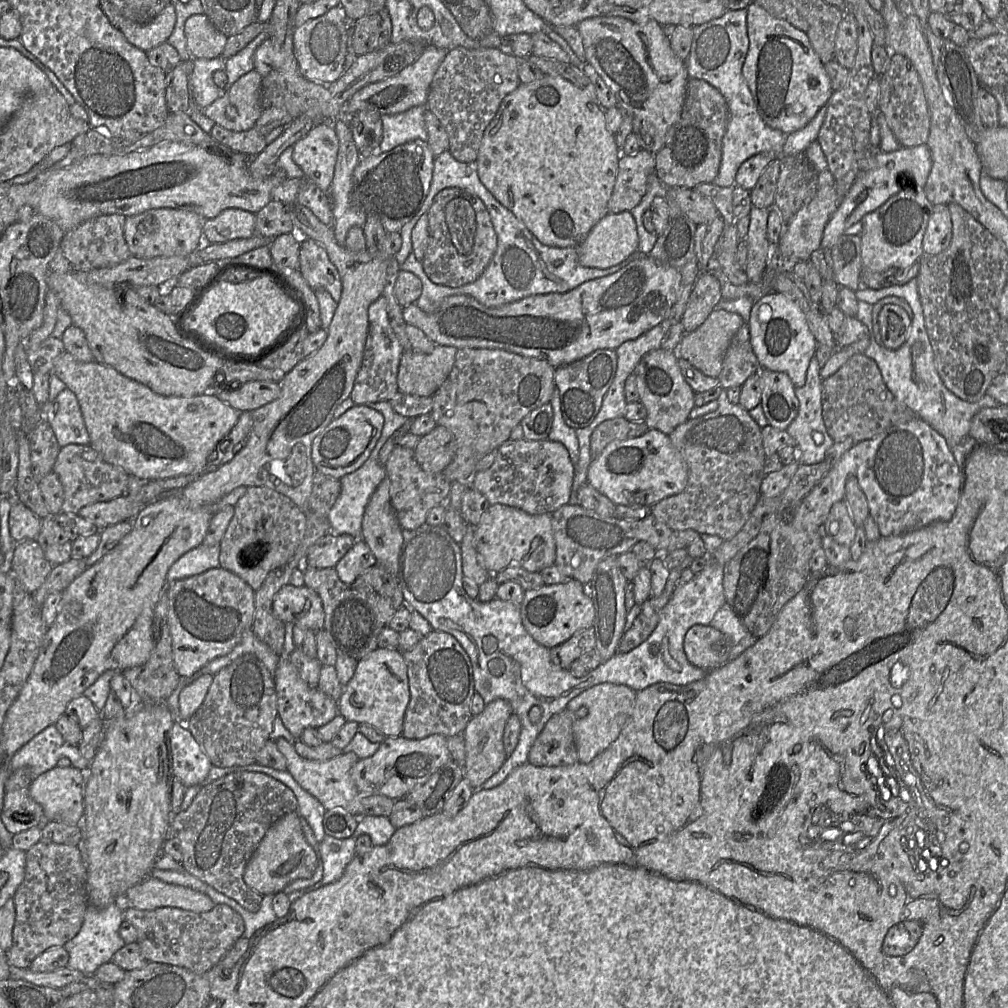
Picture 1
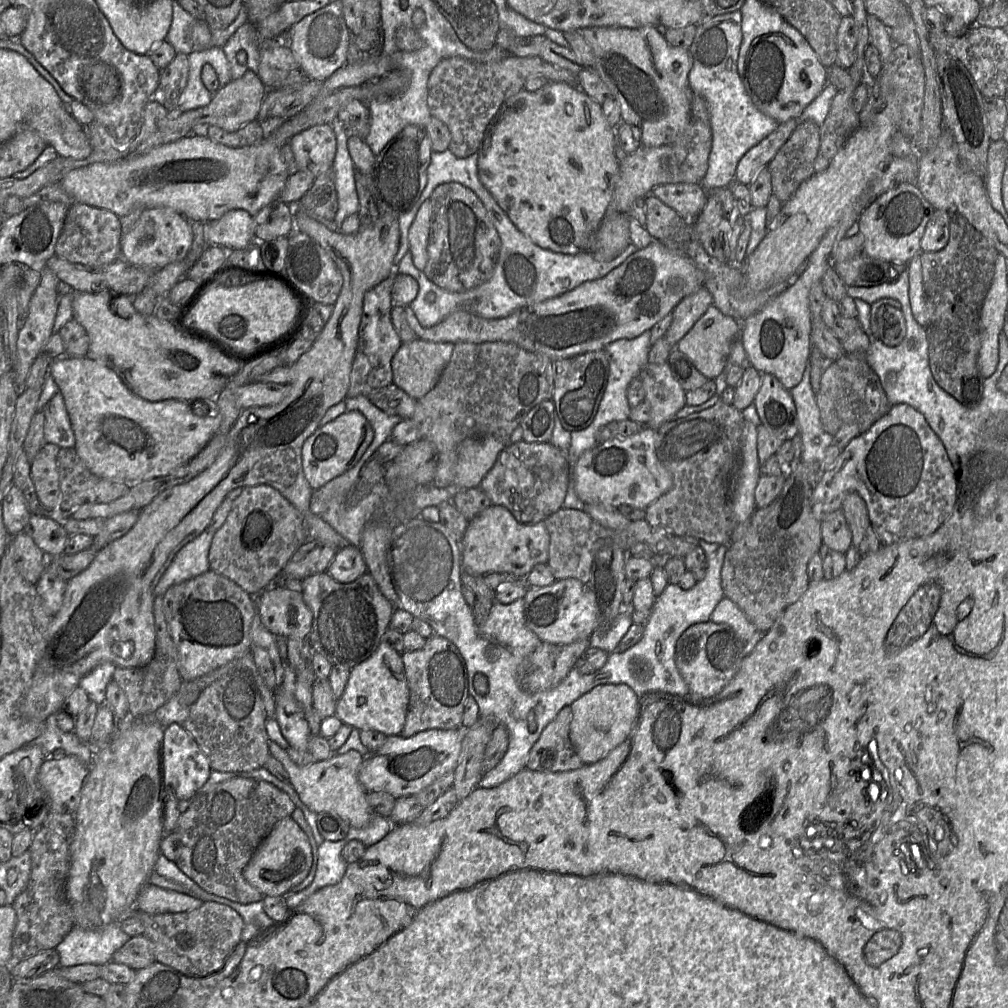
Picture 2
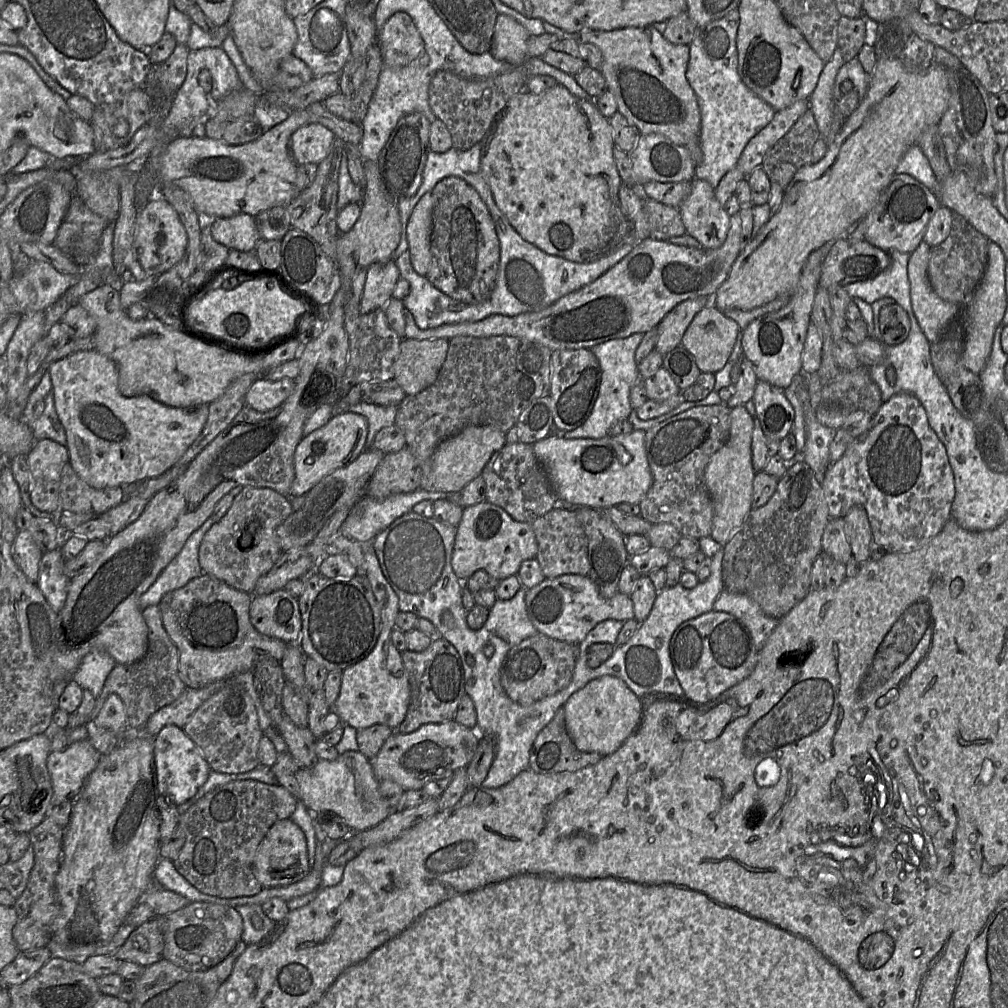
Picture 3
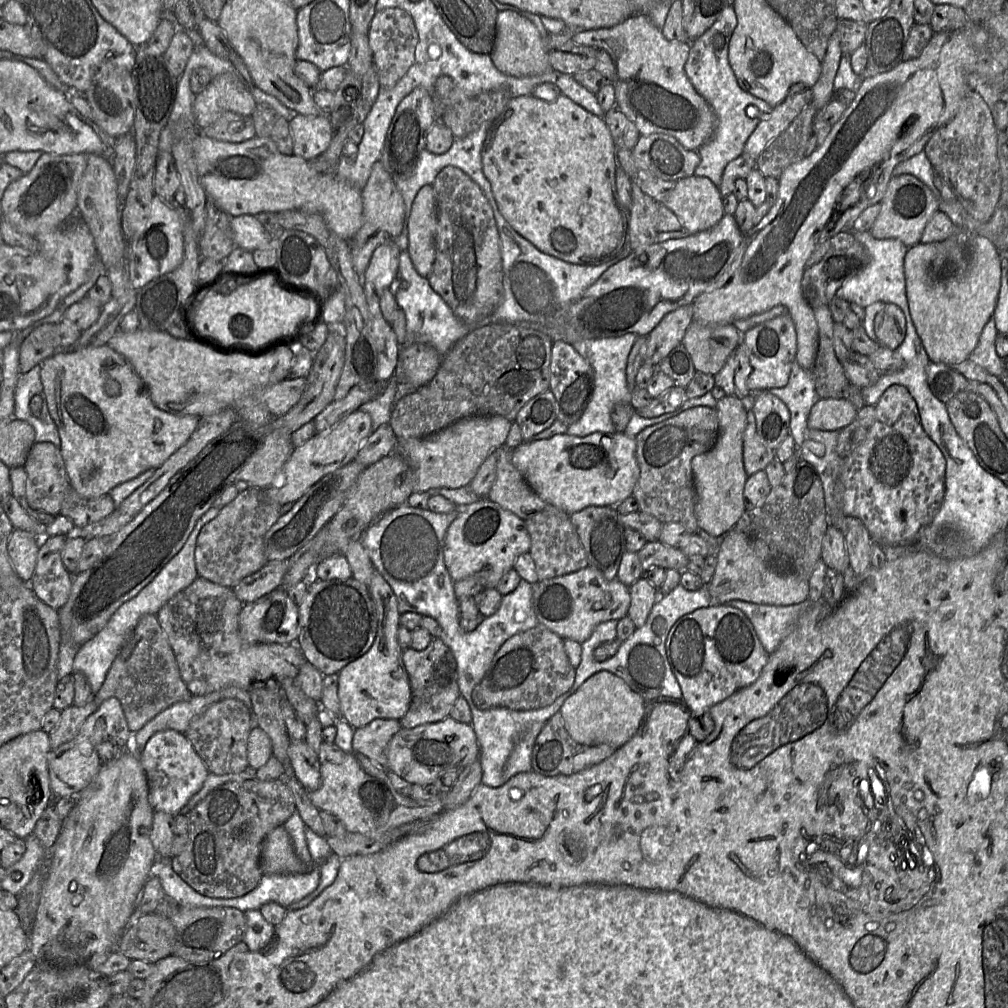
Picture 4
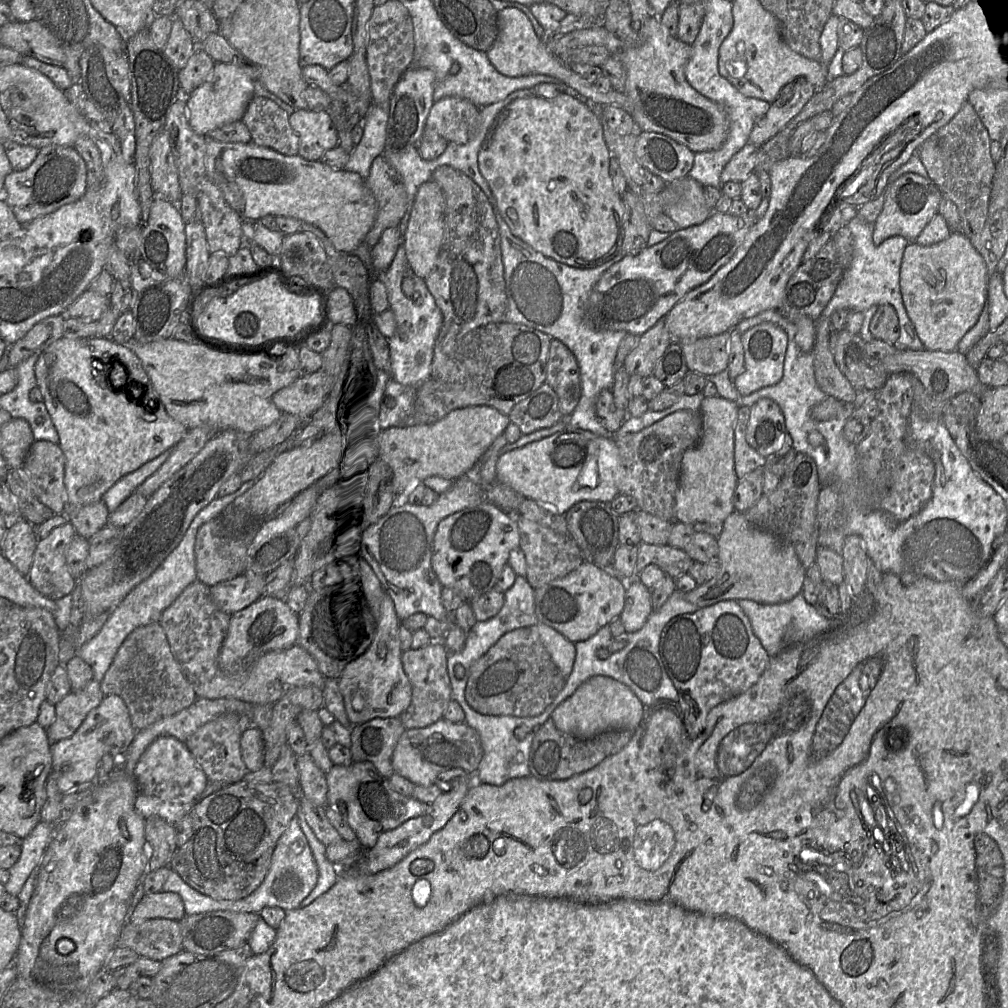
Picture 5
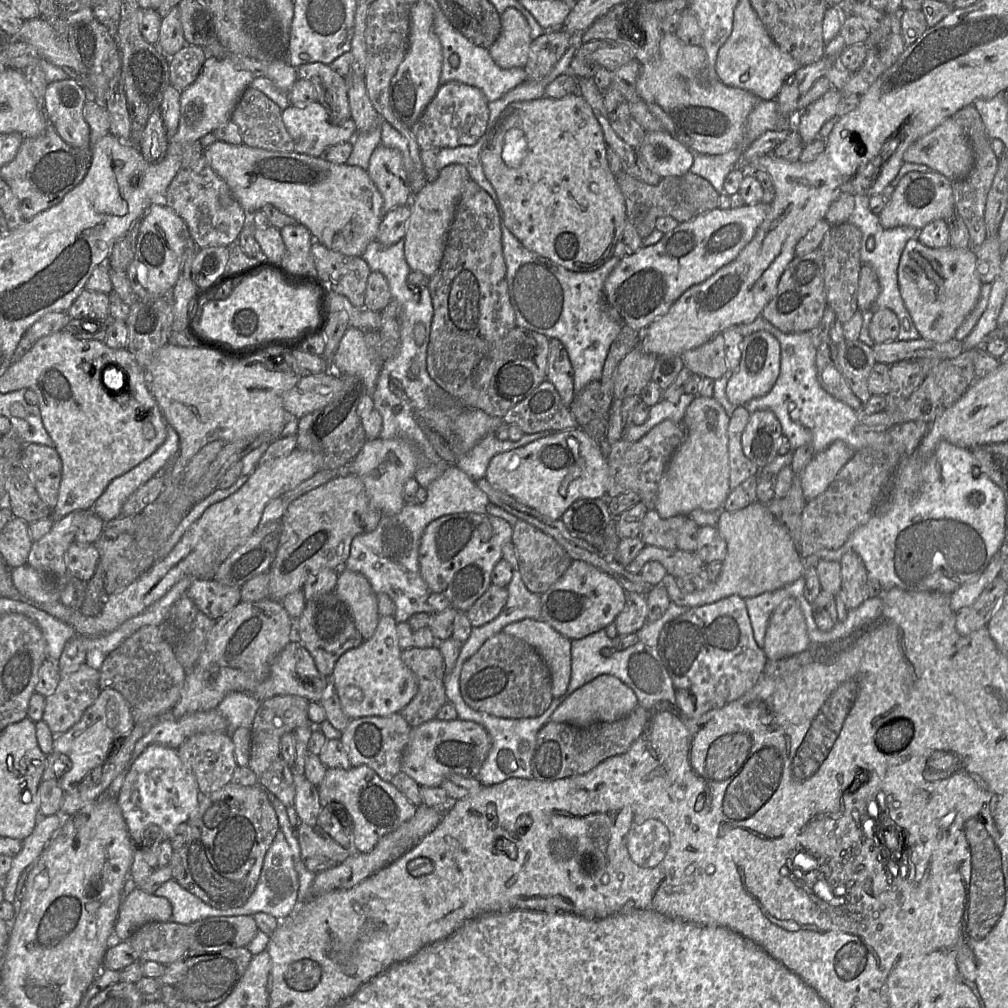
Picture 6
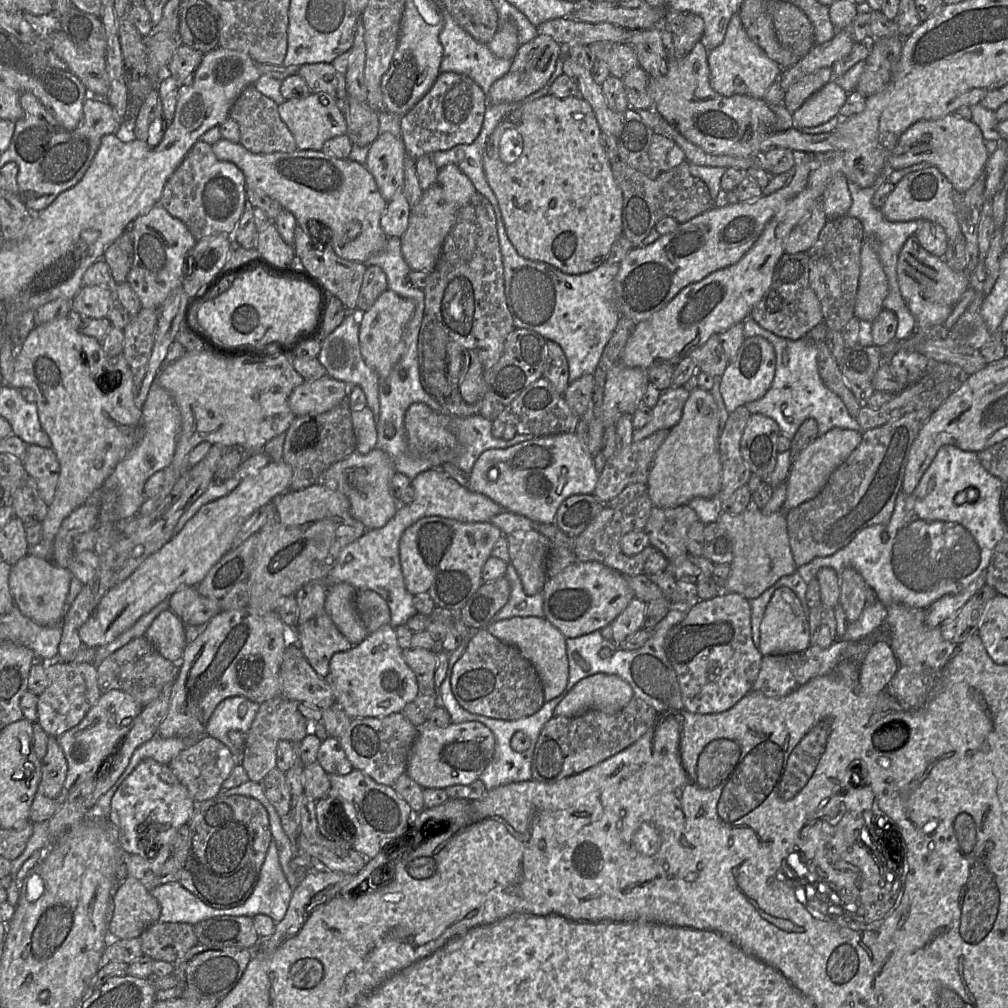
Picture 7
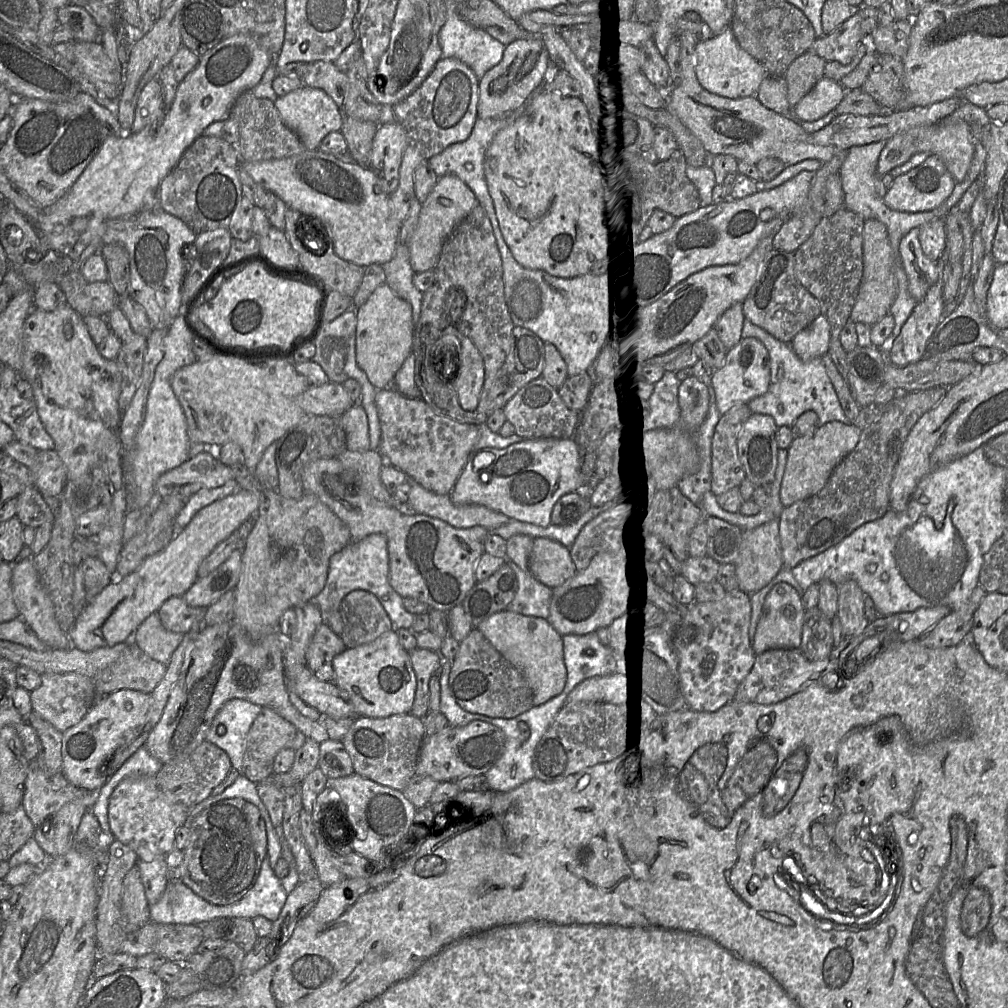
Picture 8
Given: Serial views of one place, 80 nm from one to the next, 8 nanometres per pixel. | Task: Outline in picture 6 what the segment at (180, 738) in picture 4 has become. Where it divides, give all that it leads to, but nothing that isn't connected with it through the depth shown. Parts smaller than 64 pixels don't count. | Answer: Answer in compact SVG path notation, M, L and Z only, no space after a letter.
M161 745L148 747L135 761L116 800L127 824L133 846L143 847L143 835L156 834L155 843L171 840L178 825L188 822L198 808L202 794L192 771L178 756L178 751Z

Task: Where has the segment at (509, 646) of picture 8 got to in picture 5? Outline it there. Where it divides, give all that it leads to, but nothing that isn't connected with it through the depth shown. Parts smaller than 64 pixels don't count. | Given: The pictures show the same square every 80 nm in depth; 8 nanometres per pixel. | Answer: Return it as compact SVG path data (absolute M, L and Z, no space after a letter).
M538 622L536 625L528 628L530 628L533 633L538 633L541 642L549 652L552 660L564 678L567 679L574 667L576 657L575 644L542 622Z

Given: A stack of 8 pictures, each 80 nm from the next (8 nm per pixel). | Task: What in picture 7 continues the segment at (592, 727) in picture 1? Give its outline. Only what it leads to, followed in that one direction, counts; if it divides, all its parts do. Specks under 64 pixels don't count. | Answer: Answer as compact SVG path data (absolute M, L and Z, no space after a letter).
M597 673L577 682L557 705L554 715L573 717L592 709L614 714L633 697L633 689L624 679Z

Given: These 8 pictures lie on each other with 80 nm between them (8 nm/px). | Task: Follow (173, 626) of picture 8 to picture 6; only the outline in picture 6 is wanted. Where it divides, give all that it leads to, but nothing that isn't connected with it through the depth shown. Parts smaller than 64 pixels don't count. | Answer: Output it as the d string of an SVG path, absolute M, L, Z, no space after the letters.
M194 579L185 595L190 597L197 608L211 619L217 620L241 602L240 587L220 584L212 579Z

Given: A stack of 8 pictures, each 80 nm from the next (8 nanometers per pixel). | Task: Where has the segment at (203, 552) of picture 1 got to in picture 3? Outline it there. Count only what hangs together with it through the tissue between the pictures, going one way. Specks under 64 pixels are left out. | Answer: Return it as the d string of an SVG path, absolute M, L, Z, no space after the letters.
M212 513L204 524L191 534L182 550L166 566L149 589L141 595L139 599L141 609L151 605L159 605L167 593L182 588L203 574L199 564L199 546L205 533L214 523Z

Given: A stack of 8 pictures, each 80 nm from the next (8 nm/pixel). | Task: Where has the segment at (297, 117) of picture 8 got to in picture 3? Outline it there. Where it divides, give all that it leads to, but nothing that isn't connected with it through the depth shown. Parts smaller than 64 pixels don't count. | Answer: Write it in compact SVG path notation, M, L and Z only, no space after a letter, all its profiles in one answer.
M318 122L296 130L290 138L291 156L297 165L319 165L329 154L336 136Z

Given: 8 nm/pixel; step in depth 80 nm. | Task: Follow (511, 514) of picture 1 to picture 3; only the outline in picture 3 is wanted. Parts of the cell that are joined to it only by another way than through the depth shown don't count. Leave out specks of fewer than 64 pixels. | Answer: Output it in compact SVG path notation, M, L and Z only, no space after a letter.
M487 501L463 509L462 519L456 527L455 543L452 554L452 568L456 576L464 581L479 570L502 580L517 575L523 561L536 559L538 544L531 523L514 520L504 509Z

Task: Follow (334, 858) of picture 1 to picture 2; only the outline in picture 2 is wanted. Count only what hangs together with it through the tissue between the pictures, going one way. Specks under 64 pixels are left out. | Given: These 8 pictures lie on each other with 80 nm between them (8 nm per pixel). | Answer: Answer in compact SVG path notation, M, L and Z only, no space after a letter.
M346 839L336 842L324 840L319 845L315 877L308 886L309 895L305 896L299 904L316 891L341 881L347 868L347 863L341 856L342 849L346 843Z

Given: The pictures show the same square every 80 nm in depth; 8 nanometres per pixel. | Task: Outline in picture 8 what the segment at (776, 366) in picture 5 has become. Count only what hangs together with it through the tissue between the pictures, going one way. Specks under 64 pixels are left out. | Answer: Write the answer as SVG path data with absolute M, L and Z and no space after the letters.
M745 338L727 352L724 366L714 371L710 385L715 391L716 406L721 415L738 404L748 404L766 394L770 385L770 358L764 344L755 338Z

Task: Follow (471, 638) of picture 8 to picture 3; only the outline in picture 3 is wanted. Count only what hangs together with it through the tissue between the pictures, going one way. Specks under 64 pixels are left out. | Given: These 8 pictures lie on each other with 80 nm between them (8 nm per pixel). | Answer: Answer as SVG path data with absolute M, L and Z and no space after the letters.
M541 633L514 646L500 669L501 685L508 697L520 705L531 705L566 688L572 680L578 659L577 646Z

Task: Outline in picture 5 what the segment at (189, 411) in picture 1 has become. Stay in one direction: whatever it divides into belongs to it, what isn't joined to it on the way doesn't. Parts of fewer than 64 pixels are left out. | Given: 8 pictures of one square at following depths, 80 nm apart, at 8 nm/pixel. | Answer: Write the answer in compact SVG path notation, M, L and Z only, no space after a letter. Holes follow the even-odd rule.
M61 337L39 354L35 363L35 377L57 430L58 445L65 456L66 505L86 505L102 500L103 495L119 479L173 448L188 431L184 424L166 412L160 400L150 402L146 386L151 381L141 360L129 345L118 344L110 337ZM131 382L140 382L143 388L131 384L128 393L125 393L121 386Z

